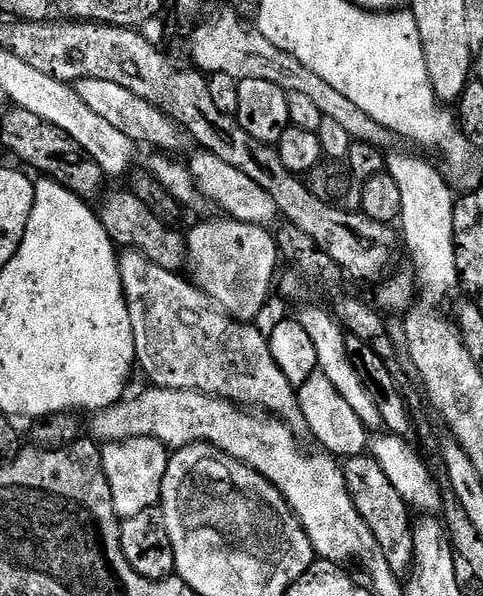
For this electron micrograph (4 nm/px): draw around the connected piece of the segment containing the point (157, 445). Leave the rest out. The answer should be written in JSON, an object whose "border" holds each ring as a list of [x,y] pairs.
{"border":[[[150,436],[114,440],[101,448],[103,468],[111,486],[111,498],[121,520],[130,520],[135,518],[135,514],[143,514],[143,510],[156,508],[161,504],[161,491],[170,455],[170,449],[162,440]]]}

